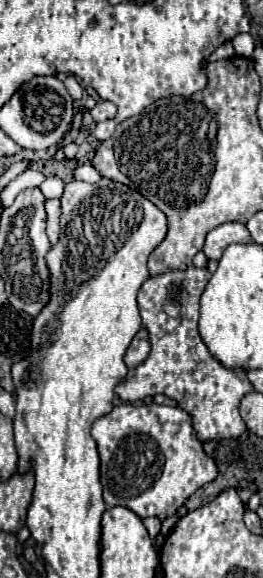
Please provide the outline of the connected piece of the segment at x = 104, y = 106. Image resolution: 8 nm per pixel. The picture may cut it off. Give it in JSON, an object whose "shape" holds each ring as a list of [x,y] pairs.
{"shape":[[[99,102],[93,110],[91,110],[91,116],[95,122],[103,122],[103,120],[109,120],[109,118],[115,118],[117,114],[117,106],[113,102]]]}

